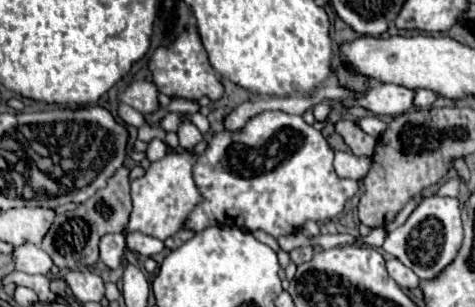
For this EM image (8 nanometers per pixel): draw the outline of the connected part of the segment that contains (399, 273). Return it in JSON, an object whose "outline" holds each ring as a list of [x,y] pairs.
{"outline":[[[389,259],[387,261],[387,273],[395,279],[395,283],[401,287],[401,289],[415,289],[419,287],[419,277],[405,265],[401,265],[401,261],[397,259]]]}

